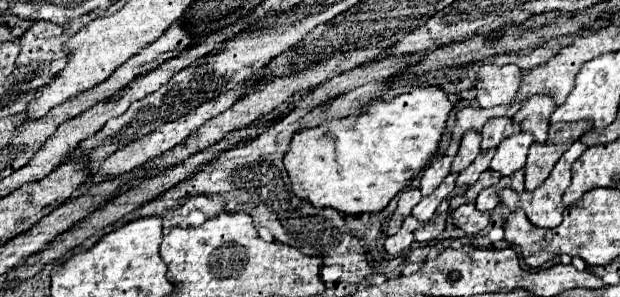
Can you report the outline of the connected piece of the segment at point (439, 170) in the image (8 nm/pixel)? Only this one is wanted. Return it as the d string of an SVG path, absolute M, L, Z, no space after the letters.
M444 155L444 157L438 157L434 159L426 169L424 169L424 175L420 179L420 191L424 197L428 197L442 181L444 177L450 173L450 163L452 163L452 157Z

